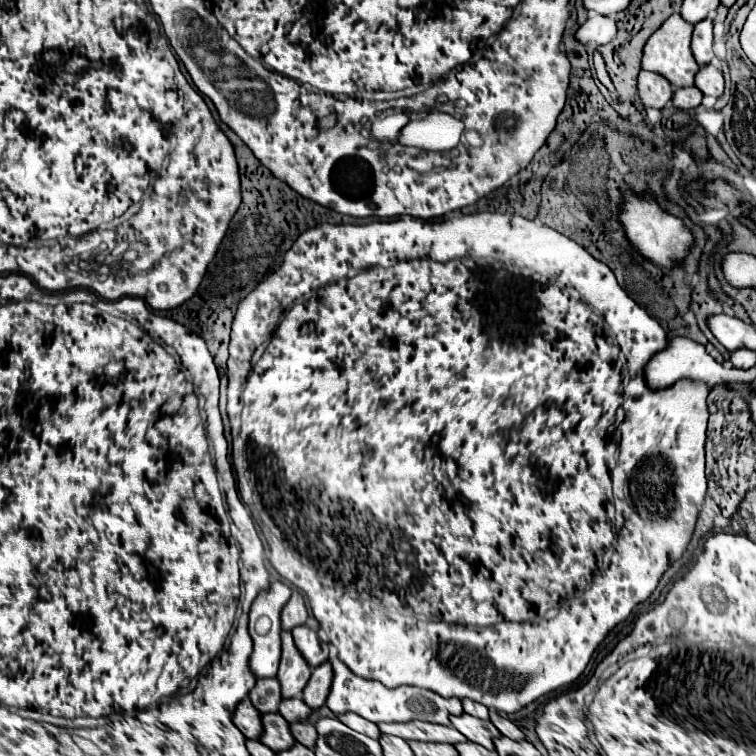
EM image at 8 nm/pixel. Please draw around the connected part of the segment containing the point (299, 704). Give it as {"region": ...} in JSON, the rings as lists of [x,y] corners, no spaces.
{"region":[[[290,698],[290,700],[280,702],[278,712],[292,724],[292,722],[308,720],[308,716],[312,714],[312,708],[302,698]]]}

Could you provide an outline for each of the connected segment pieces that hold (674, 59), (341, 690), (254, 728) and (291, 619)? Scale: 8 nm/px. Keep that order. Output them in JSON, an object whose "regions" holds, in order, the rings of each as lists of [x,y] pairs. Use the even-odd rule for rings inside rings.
{"regions":[[[[676,12],[672,14],[646,42],[644,46],[644,58],[642,58],[642,68],[650,70],[650,72],[658,72],[662,76],[666,76],[674,88],[680,86],[692,86],[694,84],[694,76],[698,72],[698,62],[694,60],[694,52],[690,48],[690,40],[692,40],[692,32],[694,32],[694,24],[682,20],[682,16]]],[[[338,658],[332,660],[332,668],[334,668],[334,682],[332,682],[332,690],[330,696],[326,700],[326,706],[336,714],[344,714],[344,712],[356,712],[360,716],[364,716],[366,720],[372,722],[408,722],[408,720],[426,720],[426,722],[434,722],[434,724],[444,724],[444,726],[452,726],[450,716],[452,714],[462,714],[462,700],[460,698],[442,698],[436,692],[418,688],[418,686],[398,686],[394,690],[386,688],[384,684],[378,684],[378,680],[366,680],[356,676],[352,670],[348,670],[346,664],[342,664]]],[[[250,698],[242,700],[234,712],[234,724],[246,734],[246,738],[258,740],[262,736],[262,714],[250,704]]],[[[294,590],[292,592],[292,598],[286,602],[284,610],[282,610],[282,630],[292,630],[294,626],[300,626],[300,624],[306,624],[306,618],[308,618],[308,610],[306,610],[306,602],[304,602],[304,596]]]]}

